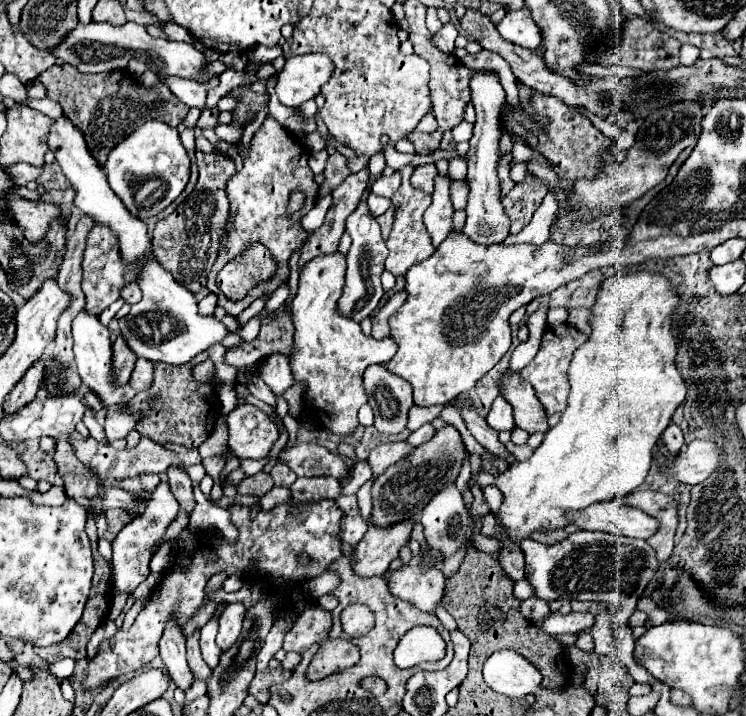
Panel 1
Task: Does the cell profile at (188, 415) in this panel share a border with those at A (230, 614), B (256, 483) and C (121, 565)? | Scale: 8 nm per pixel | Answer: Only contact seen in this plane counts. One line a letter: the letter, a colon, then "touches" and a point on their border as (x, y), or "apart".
A: apart
B: apart
C: apart

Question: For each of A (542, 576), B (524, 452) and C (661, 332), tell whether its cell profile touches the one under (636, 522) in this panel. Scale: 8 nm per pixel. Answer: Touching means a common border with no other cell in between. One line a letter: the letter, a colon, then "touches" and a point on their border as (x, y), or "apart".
A: touches (613, 533)
B: apart
C: touches (590, 505)

